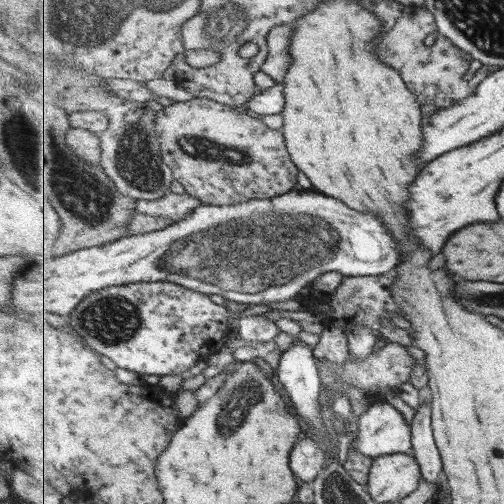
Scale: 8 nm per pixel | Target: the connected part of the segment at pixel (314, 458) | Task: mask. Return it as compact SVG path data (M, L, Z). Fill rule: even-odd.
M303 438L293 448L290 465L299 482L313 483L319 481L325 466L325 450L315 440Z

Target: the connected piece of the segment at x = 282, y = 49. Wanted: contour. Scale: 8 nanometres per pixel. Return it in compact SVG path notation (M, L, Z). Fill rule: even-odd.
M293 22L276 27L268 35L269 54L263 63L262 71L276 83L285 82L289 67L292 65L292 35L296 30L297 25Z

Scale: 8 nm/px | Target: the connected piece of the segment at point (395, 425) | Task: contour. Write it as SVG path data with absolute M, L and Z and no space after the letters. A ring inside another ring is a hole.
M385 400L373 402L360 414L356 433L350 450L357 450L374 460L383 455L413 452L412 425Z

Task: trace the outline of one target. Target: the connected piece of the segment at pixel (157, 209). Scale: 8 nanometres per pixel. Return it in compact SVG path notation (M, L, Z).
M184 192L182 194L169 193L157 200L138 200L136 212L150 214L151 216L162 216L174 222L179 222L192 215L196 208L203 206L204 202Z

